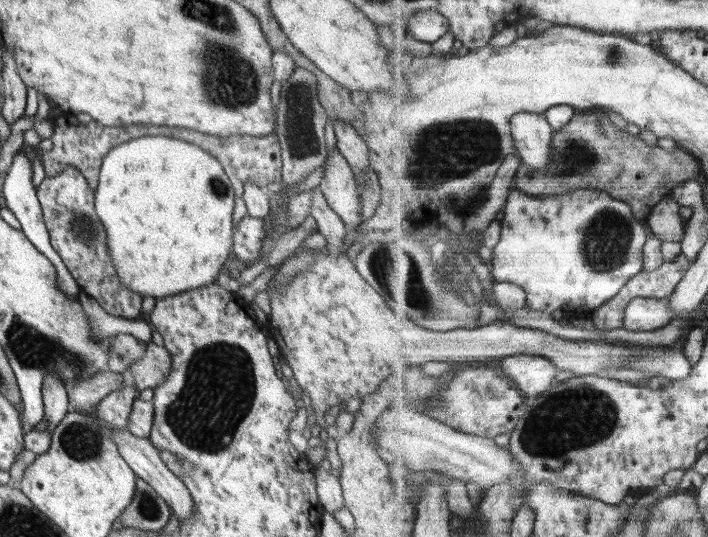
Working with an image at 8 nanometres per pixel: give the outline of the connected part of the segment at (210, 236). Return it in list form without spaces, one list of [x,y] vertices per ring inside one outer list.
[[[146,136],[146,138],[138,138],[138,140],[130,140],[124,142],[116,148],[109,150],[109,153],[103,158],[99,181],[95,189],[95,199],[93,200],[96,216],[100,220],[100,224],[106,230],[108,236],[108,256],[112,258],[116,267],[116,276],[122,283],[124,288],[130,292],[136,292],[143,297],[151,296],[157,299],[178,295],[193,289],[206,287],[214,284],[220,273],[220,268],[229,258],[233,251],[233,209],[234,209],[235,188],[228,178],[221,162],[206,149],[201,146],[190,144],[188,141],[179,138],[164,138],[164,136]]]

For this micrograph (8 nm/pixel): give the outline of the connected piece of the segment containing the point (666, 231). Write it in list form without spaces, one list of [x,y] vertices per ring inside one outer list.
[[[674,194],[656,206],[655,212],[648,220],[652,232],[666,243],[681,243],[688,236],[688,223],[684,219],[683,204],[680,204]]]

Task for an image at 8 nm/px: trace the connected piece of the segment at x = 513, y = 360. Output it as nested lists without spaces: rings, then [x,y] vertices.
[[[528,354],[503,358],[497,365],[529,396],[540,396],[550,390],[558,382],[558,370],[562,370],[546,356]]]

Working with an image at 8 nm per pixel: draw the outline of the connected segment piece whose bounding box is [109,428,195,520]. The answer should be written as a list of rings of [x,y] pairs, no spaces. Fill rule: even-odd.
[[[113,428],[113,432],[109,432],[113,441],[117,444],[121,458],[124,459],[129,467],[166,502],[173,514],[178,516],[179,520],[187,520],[193,516],[195,512],[195,504],[193,498],[188,492],[188,488],[184,486],[184,481],[172,473],[167,465],[160,459],[158,450],[148,439],[148,437],[134,436],[129,430],[121,430]]]

